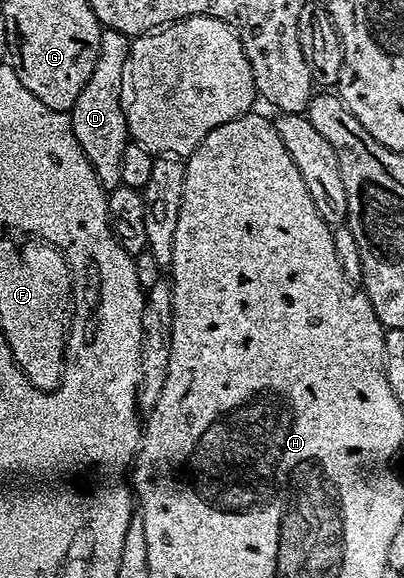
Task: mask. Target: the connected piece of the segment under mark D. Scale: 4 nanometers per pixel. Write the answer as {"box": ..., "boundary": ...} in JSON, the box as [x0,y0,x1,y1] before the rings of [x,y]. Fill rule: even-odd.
{"box":[69,28,132,191],"boundary":[[[104,28],[97,55],[97,67],[93,67],[89,83],[85,83],[81,95],[77,95],[77,103],[73,103],[69,110],[73,135],[77,135],[81,151],[85,151],[97,179],[108,191],[121,184],[121,155],[125,155],[125,147],[129,140],[124,97],[125,74],[131,59],[131,43],[132,38],[125,36],[121,31]]]}

